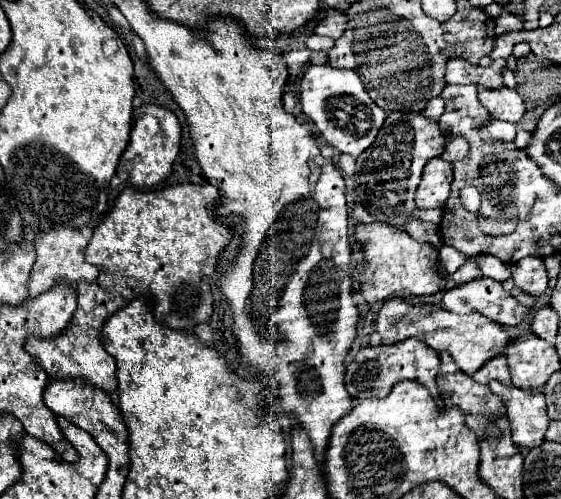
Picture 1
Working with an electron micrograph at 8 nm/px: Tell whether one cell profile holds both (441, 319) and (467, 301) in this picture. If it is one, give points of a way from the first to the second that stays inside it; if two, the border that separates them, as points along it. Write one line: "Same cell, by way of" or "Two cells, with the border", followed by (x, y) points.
Two cells, with the border (441, 306), (441, 308), (459, 314), (479, 312), (479, 314), (483, 314), (483, 316), (490, 318), (493, 322), (498, 322), (502, 325)

